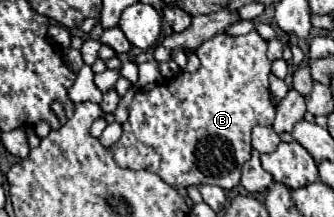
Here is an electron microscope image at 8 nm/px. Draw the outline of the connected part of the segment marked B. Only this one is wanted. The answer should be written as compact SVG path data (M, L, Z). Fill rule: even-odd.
M250 31L242 37L218 33L198 47L200 67L196 73L180 73L178 77L156 85L152 91L136 91L130 117L122 125L122 137L112 145L112 157L122 169L144 169L160 175L172 187L218 185L224 191L240 183L242 165L250 159L250 131L254 125L272 125L276 105L270 97L268 73L272 61L266 57L268 43Z

